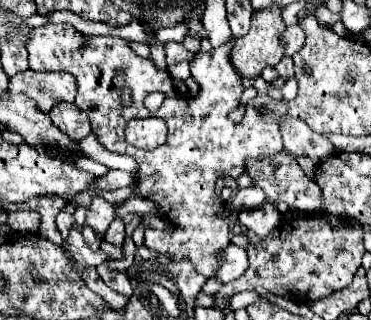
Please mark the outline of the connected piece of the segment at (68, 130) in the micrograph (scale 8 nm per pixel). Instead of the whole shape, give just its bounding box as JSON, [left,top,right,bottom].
[49,102,91,142]

